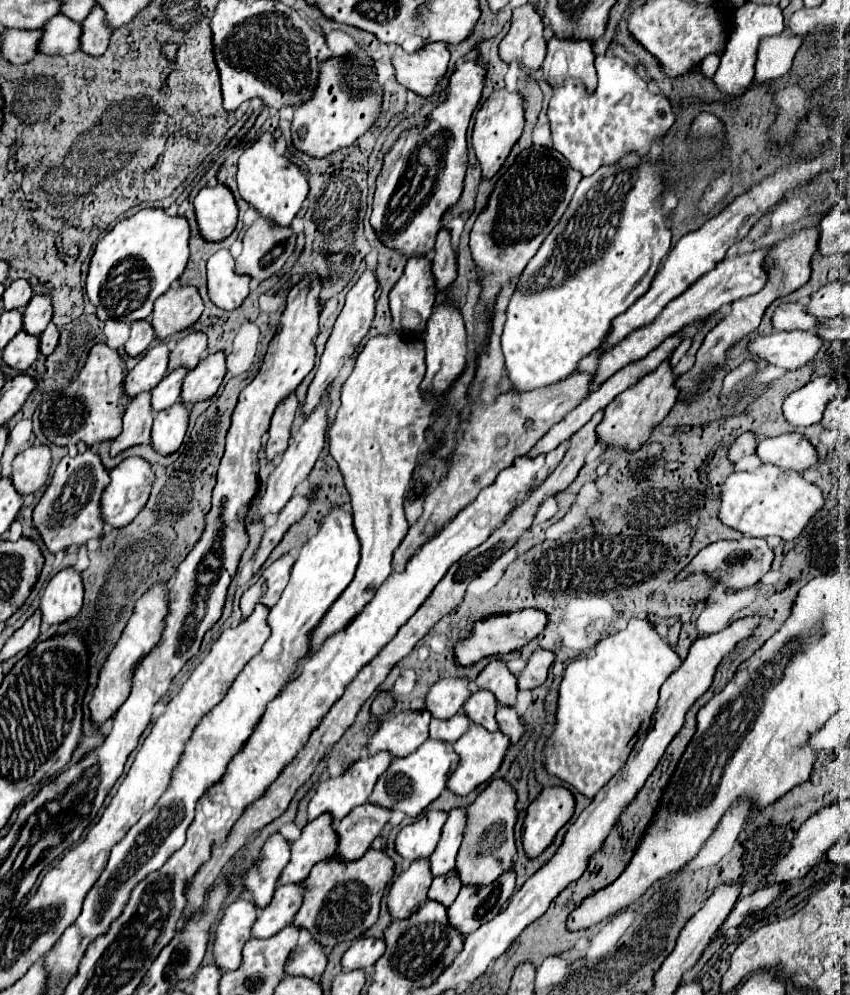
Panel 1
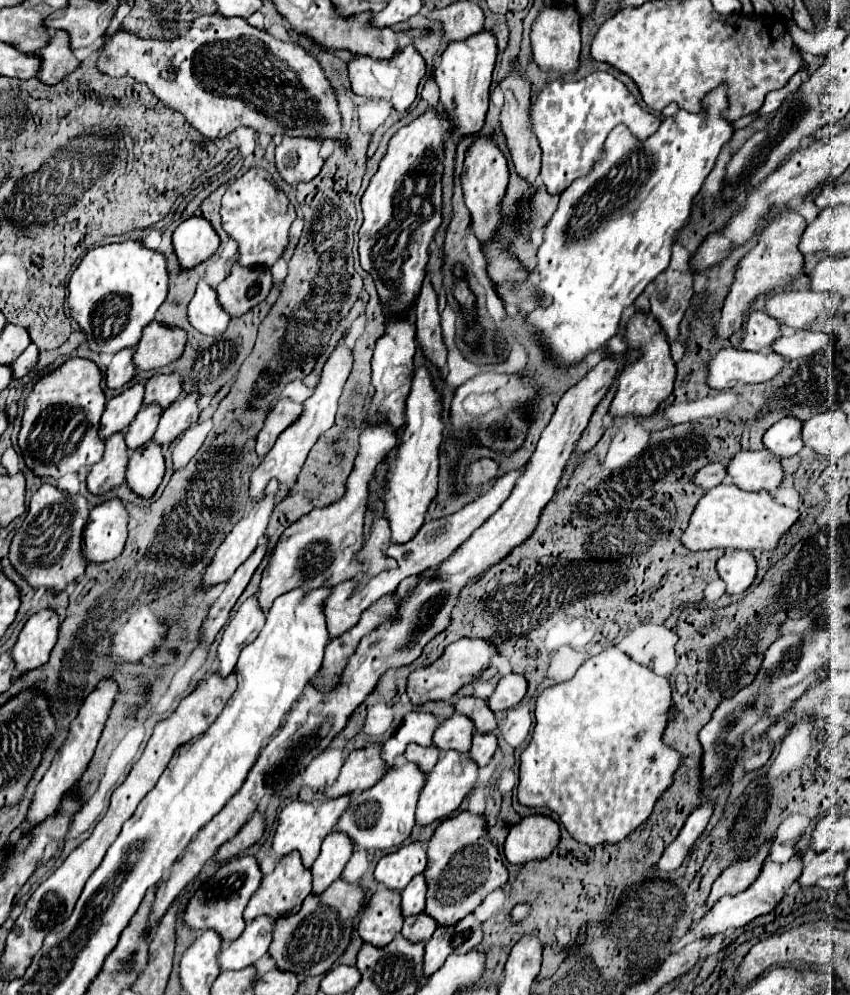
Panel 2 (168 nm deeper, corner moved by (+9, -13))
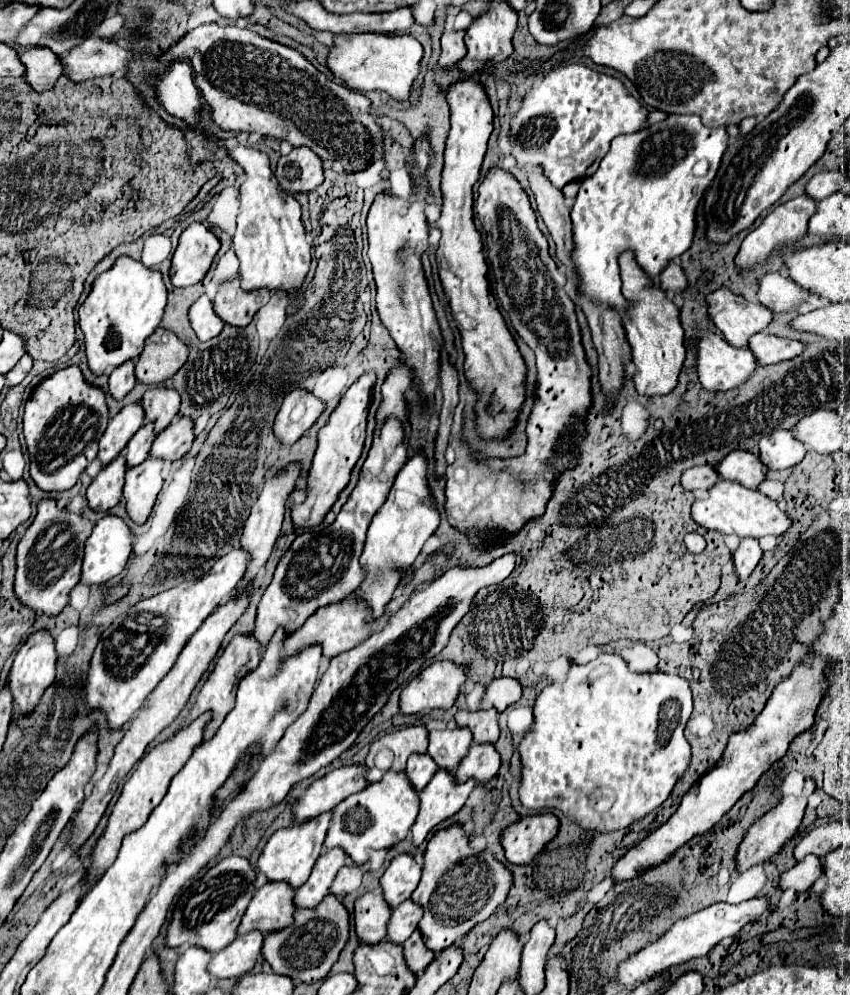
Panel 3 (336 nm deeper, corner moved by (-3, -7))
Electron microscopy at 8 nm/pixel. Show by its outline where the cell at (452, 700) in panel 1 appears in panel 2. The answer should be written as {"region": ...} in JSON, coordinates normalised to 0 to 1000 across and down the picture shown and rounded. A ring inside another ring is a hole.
{"region":[[[482,715],[478,717],[478,727],[473,725],[471,733],[452,745],[452,755],[449,761],[456,767],[456,771],[464,769],[466,759],[475,757],[480,747],[492,747],[492,749],[506,749],[511,733],[518,729],[515,721],[511,717],[499,717],[499,715]]]}

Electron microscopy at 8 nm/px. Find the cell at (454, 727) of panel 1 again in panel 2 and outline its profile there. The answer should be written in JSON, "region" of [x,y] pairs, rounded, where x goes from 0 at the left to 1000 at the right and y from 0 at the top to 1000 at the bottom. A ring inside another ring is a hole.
{"region":[[[482,747],[482,749],[478,751],[478,763],[485,765],[485,767],[489,767],[489,769],[492,769],[496,775],[501,775],[501,777],[506,777],[506,773],[513,769],[515,761],[518,761],[518,757],[515,757],[515,753],[511,753],[511,749],[496,751],[496,749]]]}

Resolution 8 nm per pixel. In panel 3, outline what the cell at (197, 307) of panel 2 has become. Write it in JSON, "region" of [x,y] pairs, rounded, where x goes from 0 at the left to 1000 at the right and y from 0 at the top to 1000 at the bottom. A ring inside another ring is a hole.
{"region":[[[238,296],[231,305],[226,305],[221,313],[221,323],[235,343],[252,341],[264,329],[264,323],[252,315],[249,303],[242,296]]]}

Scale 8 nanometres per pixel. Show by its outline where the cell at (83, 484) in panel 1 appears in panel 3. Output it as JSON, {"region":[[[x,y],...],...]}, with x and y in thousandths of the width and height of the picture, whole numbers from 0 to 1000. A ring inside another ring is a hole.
{"region":[[[52,502],[45,508],[45,518],[21,546],[21,574],[16,596],[21,604],[38,612],[42,620],[68,618],[80,608],[85,590],[94,584],[94,570],[99,558],[99,546],[108,534],[108,528],[92,516],[75,516],[66,510],[64,502]]]}

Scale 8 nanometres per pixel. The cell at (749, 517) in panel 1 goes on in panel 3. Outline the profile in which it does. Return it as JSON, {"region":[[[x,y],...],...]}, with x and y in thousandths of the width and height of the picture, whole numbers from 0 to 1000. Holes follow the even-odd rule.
{"region":[[[845,483],[831,502],[819,502],[814,508],[814,522],[828,530],[845,536],[864,538],[920,538],[929,530],[927,518],[915,510],[913,504],[892,495],[889,491],[878,491],[864,483]]]}

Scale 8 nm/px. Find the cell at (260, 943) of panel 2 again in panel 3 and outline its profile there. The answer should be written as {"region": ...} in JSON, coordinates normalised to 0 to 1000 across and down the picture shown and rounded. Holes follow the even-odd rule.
{"region":[[[294,936],[285,942],[278,942],[268,952],[249,960],[245,968],[247,980],[256,984],[268,984],[294,978],[301,962],[306,960],[308,948],[311,948],[311,940],[304,936]]]}

